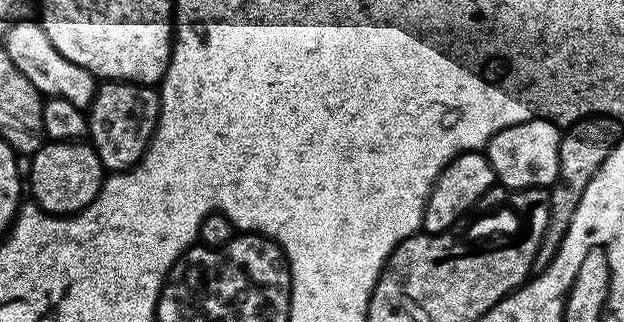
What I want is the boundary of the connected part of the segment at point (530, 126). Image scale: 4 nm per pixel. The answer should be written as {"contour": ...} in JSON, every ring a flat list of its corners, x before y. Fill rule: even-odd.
{"contour":[[532,119,511,125,489,139,487,154,493,178,510,191,526,191,528,187,552,188,559,173,559,145,563,131,549,119]]}

